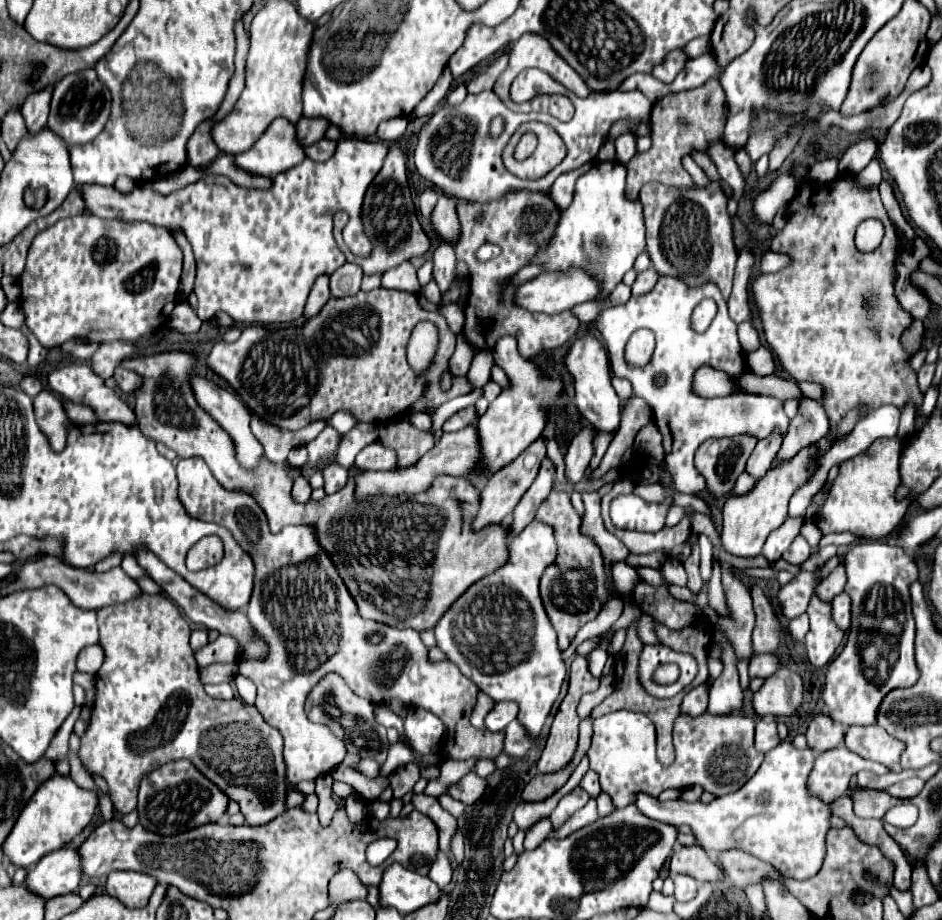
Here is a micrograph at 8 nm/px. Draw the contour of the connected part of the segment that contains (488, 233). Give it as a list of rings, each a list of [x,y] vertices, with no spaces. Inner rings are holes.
[[[515,192],[489,204],[457,200],[457,214],[461,220],[461,238],[455,246],[455,254],[457,260],[467,262],[471,272],[471,288],[465,306],[463,336],[477,350],[493,350],[495,342],[501,336],[511,334],[517,338],[519,352],[523,358],[531,358],[543,350],[559,348],[565,342],[569,342],[579,328],[579,320],[571,312],[559,316],[547,316],[547,314],[531,314],[527,310],[521,310],[511,302],[515,286],[507,286],[503,298],[499,300],[499,286],[505,282],[505,278],[509,274],[515,274],[521,266],[527,266],[533,254],[537,254],[553,236],[561,212],[557,210],[557,206],[553,206],[549,194]],[[485,242],[501,246],[503,254],[487,262],[479,262],[475,258],[475,252]]]

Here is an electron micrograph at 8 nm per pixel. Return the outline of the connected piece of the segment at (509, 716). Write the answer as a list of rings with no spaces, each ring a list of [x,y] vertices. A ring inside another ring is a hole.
[[[497,702],[495,708],[492,708],[485,718],[485,726],[487,726],[487,730],[492,732],[503,730],[511,720],[517,718],[517,712],[519,712],[517,702]],[[493,718],[497,718],[497,728],[493,728],[493,726],[495,726]]]

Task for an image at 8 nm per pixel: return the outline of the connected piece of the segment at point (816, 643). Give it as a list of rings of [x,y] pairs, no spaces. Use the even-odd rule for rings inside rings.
[[[817,596],[811,598],[807,614],[811,620],[811,630],[805,638],[809,662],[821,668],[831,660],[837,646],[841,644],[843,630],[839,630],[831,620],[831,604],[819,600]]]

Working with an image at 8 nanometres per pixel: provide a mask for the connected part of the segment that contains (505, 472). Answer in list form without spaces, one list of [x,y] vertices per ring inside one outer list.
[[[539,438],[537,442],[533,442],[533,446],[529,446],[525,450],[525,454],[517,456],[517,460],[513,460],[509,466],[501,468],[497,474],[493,474],[489,478],[489,482],[485,484],[485,488],[481,490],[481,506],[479,506],[479,512],[477,512],[477,518],[473,520],[473,530],[481,530],[485,526],[491,526],[491,524],[503,524],[515,510],[515,506],[519,504],[521,496],[529,490],[529,486],[533,484],[537,472],[539,472],[539,466],[541,466],[541,460],[547,456],[545,452],[545,442],[543,438]]]

